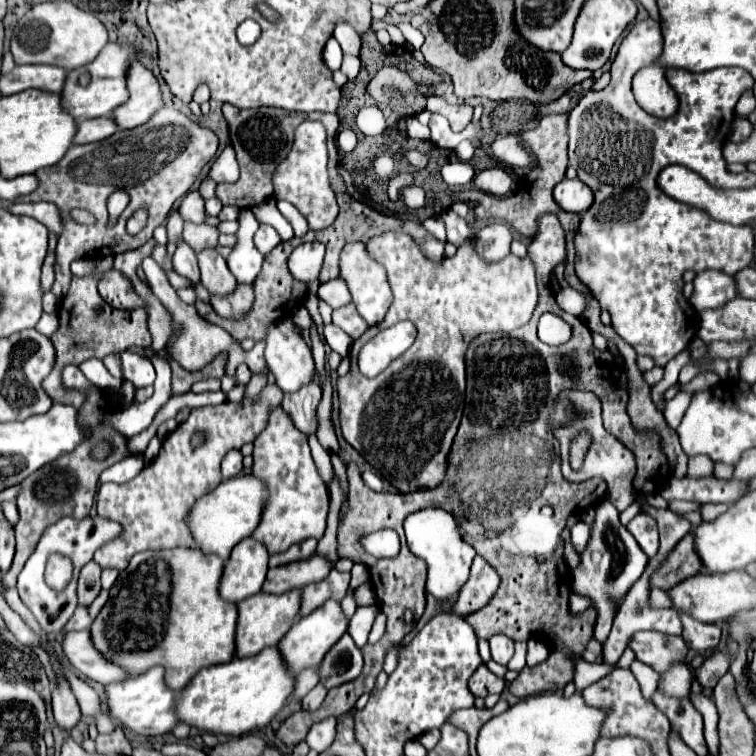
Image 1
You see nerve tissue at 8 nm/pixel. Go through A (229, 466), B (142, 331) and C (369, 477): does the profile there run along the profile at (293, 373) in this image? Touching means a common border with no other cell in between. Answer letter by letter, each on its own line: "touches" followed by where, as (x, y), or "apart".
A: apart
B: apart
C: apart

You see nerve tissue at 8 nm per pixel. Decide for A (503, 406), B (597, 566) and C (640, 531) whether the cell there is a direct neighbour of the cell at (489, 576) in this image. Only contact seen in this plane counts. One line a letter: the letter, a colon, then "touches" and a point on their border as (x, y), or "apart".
A: touches (498, 585)
B: apart
C: apart

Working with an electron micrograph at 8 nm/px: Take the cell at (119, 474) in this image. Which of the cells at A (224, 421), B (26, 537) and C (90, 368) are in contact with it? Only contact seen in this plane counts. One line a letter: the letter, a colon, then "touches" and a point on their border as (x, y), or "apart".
A: touches (123, 482)
B: touches (113, 464)
C: apart

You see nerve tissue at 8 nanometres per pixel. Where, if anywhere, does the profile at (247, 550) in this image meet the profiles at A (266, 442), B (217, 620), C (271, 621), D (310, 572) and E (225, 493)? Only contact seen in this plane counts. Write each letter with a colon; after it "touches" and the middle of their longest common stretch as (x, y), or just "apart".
A: touches (262, 544)
B: touches (218, 587)
C: touches (248, 596)
D: touches (264, 579)
E: touches (236, 544)

